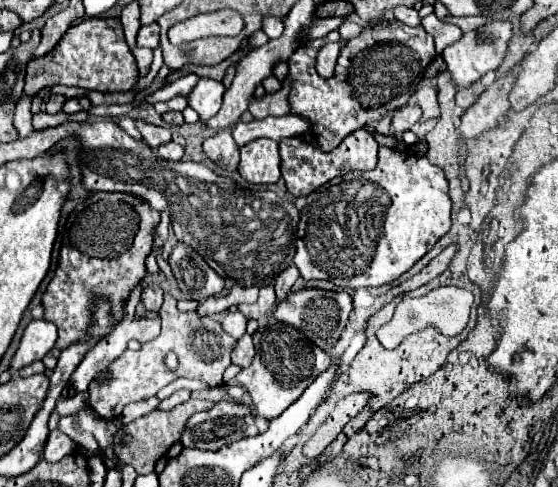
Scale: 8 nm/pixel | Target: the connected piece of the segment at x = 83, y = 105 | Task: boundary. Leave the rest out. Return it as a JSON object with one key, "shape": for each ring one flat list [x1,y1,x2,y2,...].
{"shape":[[73,97,73,99,67,99,65,105,63,105,63,113,71,115,71,113,79,113,79,111,87,111,91,107,89,99,87,97]]}

